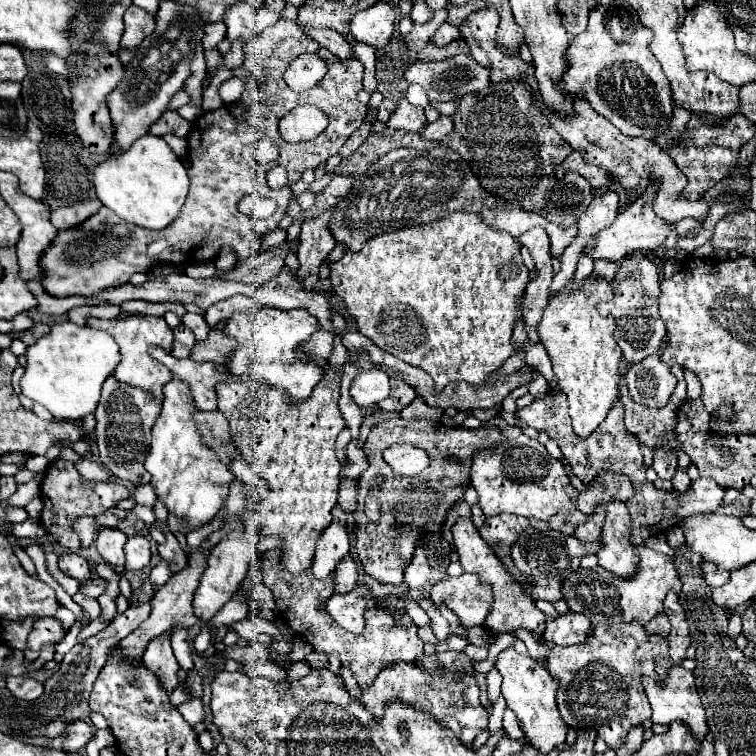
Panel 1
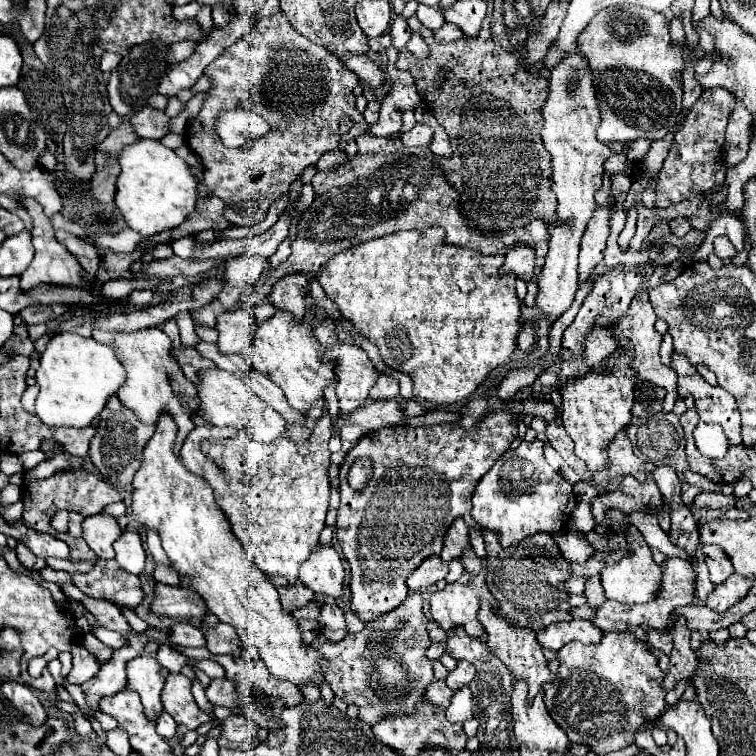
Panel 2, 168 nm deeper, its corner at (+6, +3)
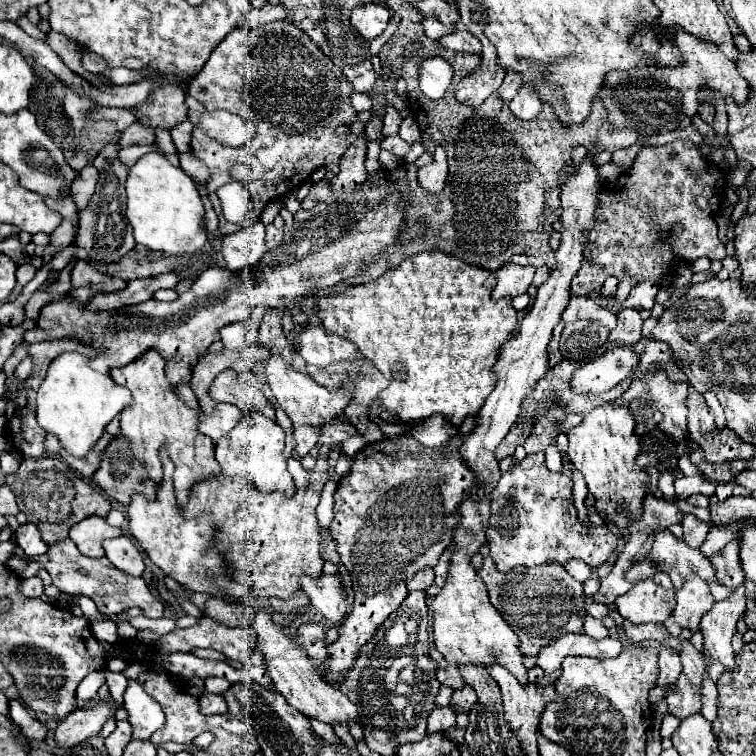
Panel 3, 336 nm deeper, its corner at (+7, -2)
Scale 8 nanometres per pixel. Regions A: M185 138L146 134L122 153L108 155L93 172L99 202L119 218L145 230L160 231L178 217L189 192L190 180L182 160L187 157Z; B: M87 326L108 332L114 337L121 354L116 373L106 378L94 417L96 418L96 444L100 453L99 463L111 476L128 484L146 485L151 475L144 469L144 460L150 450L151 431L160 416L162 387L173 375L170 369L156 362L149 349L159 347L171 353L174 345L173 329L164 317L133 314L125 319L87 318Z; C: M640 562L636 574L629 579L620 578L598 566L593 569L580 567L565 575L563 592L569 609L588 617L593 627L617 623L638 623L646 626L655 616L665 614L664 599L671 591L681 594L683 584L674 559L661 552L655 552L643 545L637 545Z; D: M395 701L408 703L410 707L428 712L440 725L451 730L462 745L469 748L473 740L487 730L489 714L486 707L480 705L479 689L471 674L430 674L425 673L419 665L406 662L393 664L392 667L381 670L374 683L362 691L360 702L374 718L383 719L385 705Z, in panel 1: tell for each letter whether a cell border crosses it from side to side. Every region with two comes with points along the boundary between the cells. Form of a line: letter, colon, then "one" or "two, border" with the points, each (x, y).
A: two, border (163, 137), (165, 143), (182, 159)
B: two, border (113, 375), (121, 383), (127, 383), (130, 386), (144, 389), (160, 405)
C: one
D: one

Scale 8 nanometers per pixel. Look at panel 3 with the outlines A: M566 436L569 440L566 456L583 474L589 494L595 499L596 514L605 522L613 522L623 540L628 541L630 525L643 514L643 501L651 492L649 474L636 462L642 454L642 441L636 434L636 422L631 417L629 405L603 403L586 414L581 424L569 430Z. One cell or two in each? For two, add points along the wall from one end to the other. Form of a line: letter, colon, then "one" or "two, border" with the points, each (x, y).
A: one

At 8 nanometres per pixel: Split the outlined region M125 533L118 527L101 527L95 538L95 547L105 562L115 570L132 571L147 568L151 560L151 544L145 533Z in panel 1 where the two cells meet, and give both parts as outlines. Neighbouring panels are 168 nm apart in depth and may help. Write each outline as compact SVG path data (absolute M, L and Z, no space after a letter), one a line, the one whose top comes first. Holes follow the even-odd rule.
M101 527L95 538L95 547L105 562L115 570L125 569L124 544L128 533L121 531L118 527Z
M141 533L141 536L140 534L132 536L133 534L128 534L123 547L125 552L125 569L132 571L143 570L150 564L151 544L145 533Z

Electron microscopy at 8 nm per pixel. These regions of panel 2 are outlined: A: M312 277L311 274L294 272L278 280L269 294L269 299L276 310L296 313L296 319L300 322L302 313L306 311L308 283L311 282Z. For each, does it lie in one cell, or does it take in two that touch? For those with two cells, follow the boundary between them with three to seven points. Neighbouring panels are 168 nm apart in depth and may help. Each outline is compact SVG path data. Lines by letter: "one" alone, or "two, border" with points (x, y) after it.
A: one

